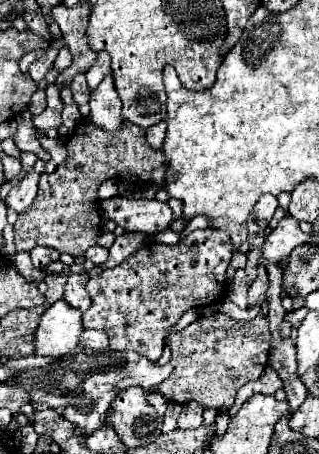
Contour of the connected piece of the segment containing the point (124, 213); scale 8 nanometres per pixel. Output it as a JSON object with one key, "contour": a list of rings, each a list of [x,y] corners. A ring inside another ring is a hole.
{"contour":[[[114,196],[108,200],[98,200],[98,204],[100,214],[122,226],[126,232],[154,234],[166,230],[172,222],[170,206],[158,200],[130,200],[124,196]]]}

